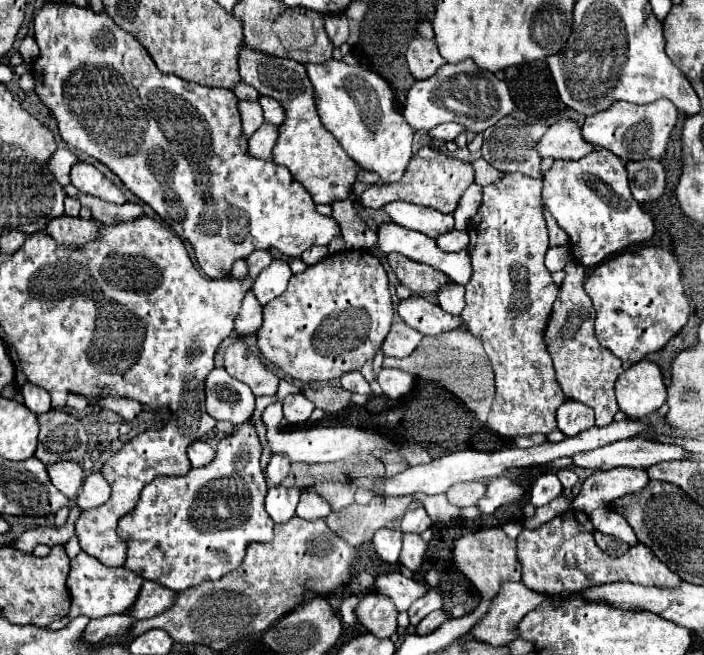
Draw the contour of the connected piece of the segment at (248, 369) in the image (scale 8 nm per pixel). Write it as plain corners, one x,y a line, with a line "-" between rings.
241,341
227,347
227,351
225,351
225,371
231,377
247,383
251,387
251,391
255,391
257,397
277,393
279,379
269,369
265,369
261,365
259,357
251,355

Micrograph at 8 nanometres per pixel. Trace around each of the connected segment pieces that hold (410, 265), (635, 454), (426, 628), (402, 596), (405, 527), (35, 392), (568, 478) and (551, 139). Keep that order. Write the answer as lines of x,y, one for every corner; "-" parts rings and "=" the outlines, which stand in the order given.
399,253
388,254
387,261
399,279
399,299
409,299
413,295
431,295
437,293
441,287
453,283
445,273
439,273
429,265
411,261
=
623,439
607,443
603,447
581,451
573,455
573,465
585,467
591,471
613,469
613,467
651,467
661,461
685,459
685,449
679,445
647,441
647,439
=
433,611
433,613
429,613
429,615
417,625
417,633
419,633
419,635
427,635
427,633
435,631
443,621
447,621
445,611
=
389,573
389,575
379,575
375,589
381,591
383,595
389,595
399,611
407,611
413,601
429,593
433,587
427,581
417,581
403,577
401,573
=
415,507
415,509
407,511
401,519
401,531
409,531
409,533
423,533
431,525
433,525
433,521
429,519
429,515
423,507
=
25,383
21,387
21,395
23,395
23,401
25,405
33,411
33,413
45,413
45,411
51,411
51,397
45,389
33,385
33,383
=
559,469
559,471
557,471
557,477
559,477
559,481
563,483
563,487
565,487
565,489
571,489
571,487
579,481
577,473
575,473
575,471
571,471
571,469
=
571,119
553,123
537,147
541,157
553,159
581,159
595,151
595,147
581,137
581,127

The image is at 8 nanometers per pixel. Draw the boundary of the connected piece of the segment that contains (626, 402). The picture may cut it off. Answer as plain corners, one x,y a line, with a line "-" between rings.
653,361
631,365
615,383
619,409
627,417
645,417
657,411
667,401
663,371

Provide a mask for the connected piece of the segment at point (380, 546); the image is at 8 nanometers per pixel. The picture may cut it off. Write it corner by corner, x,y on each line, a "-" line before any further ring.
381,527
373,533
373,545
385,563
397,563
401,551
401,531
393,527

